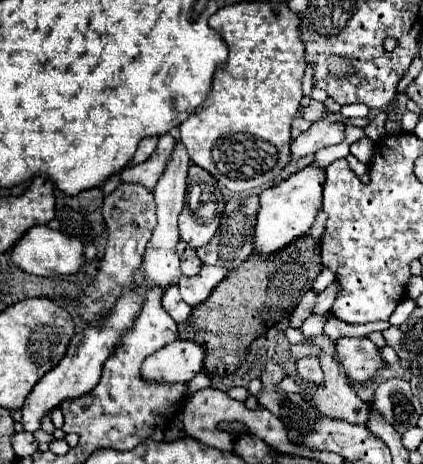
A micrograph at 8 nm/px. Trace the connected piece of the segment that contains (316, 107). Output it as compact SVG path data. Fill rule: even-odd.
M311 100L309 106L303 110L303 114L305 114L305 118L307 118L307 120L316 122L319 119L319 114L322 114L324 109L325 106L323 103ZM311 116L313 116L313 118L311 118Z

